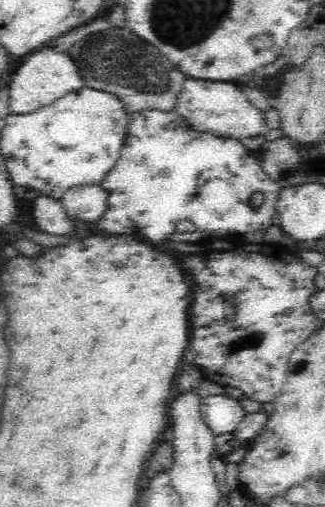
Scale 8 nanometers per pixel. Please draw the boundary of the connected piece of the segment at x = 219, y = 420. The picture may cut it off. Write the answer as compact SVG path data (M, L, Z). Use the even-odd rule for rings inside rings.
M214 394L199 400L202 420L216 435L230 433L246 415L236 394Z

